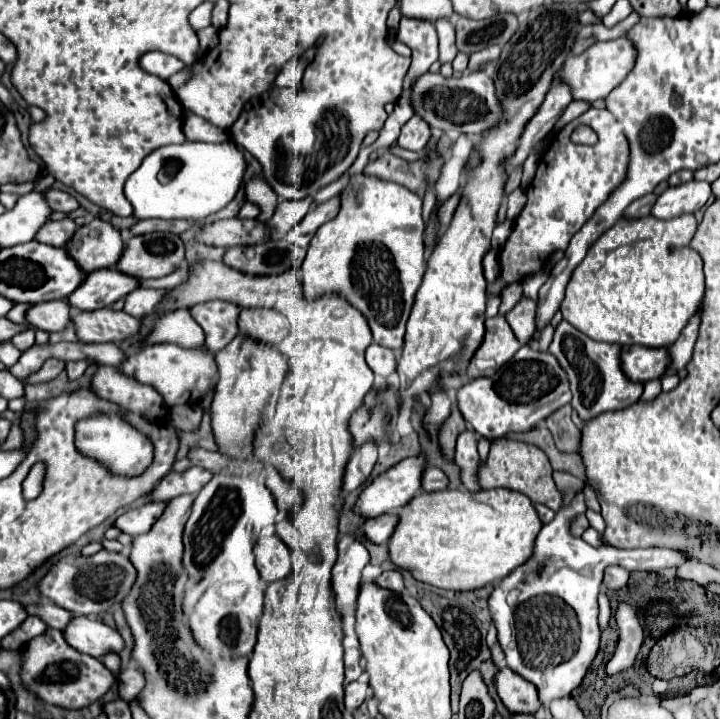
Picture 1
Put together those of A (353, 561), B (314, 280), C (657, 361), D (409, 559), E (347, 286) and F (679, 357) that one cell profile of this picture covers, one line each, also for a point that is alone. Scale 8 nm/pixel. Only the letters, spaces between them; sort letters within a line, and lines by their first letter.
A
B E
C
D
F

